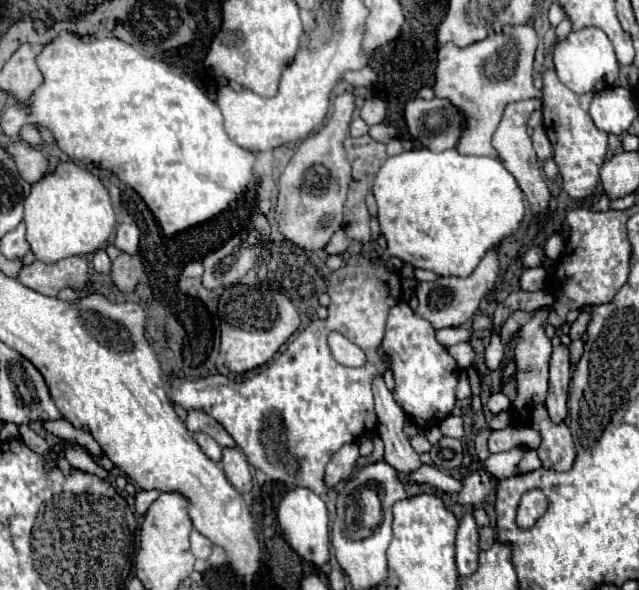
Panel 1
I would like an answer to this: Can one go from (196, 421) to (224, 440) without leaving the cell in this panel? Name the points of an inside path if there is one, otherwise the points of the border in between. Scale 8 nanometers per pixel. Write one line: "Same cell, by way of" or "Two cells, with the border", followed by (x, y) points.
Same cell, by way of (210, 429)

